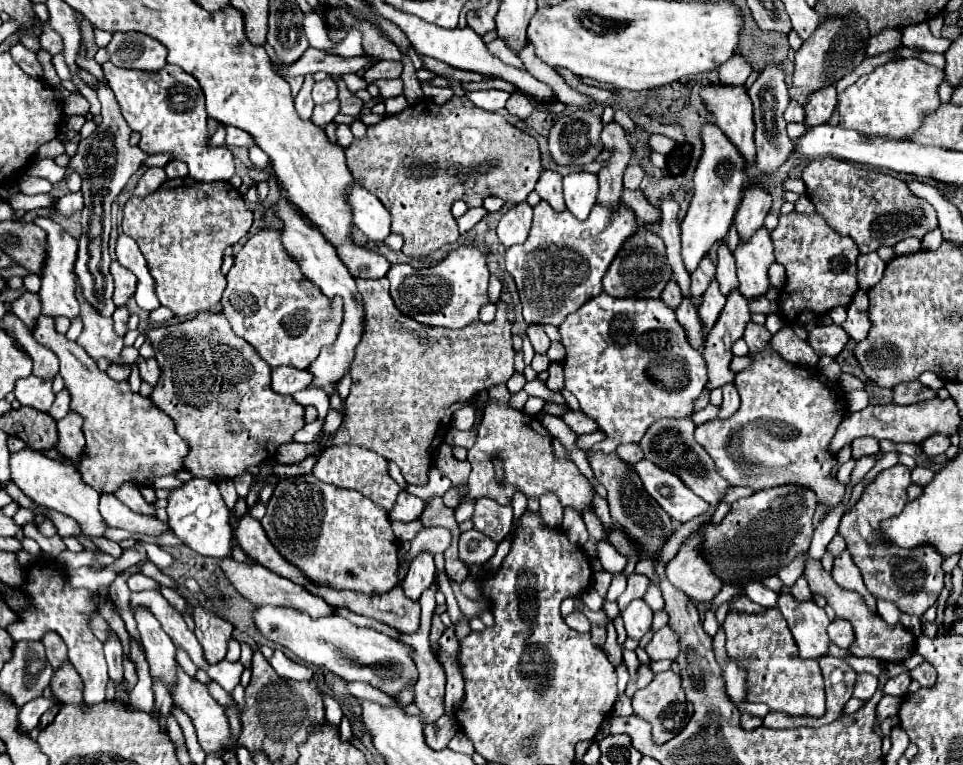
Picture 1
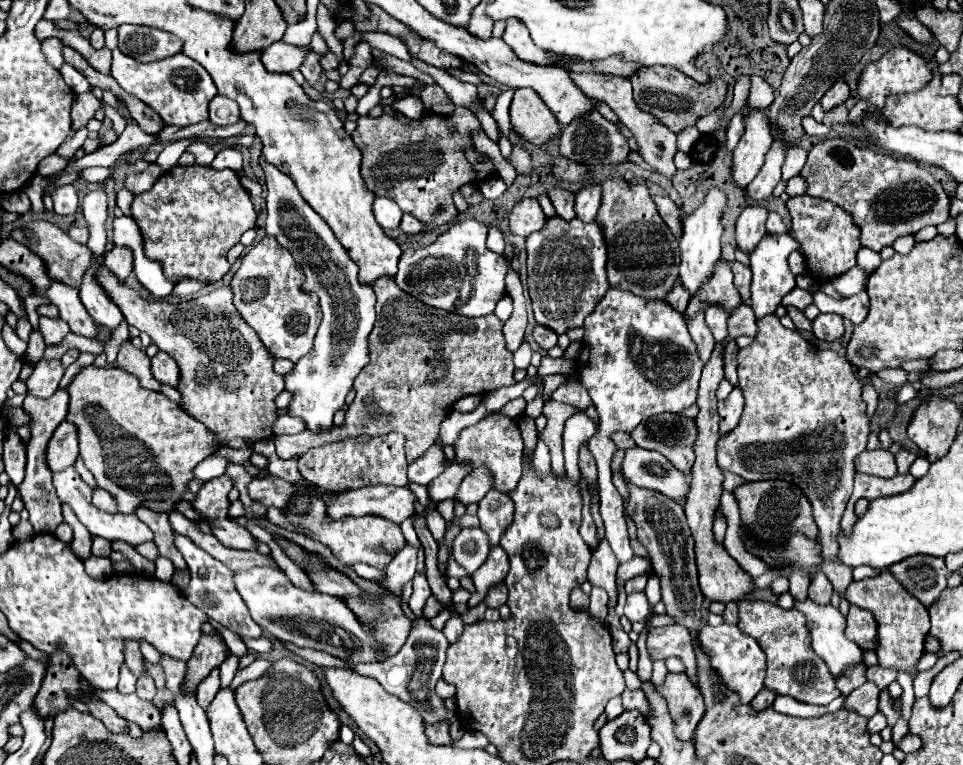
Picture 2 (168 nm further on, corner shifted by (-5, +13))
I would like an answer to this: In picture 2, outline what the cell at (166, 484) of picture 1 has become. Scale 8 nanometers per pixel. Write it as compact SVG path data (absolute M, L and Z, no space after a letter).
M212 454L212 456L208 456L204 462L200 462L194 468L194 478L198 478L198 480L210 480L210 478L222 476L226 472L226 466L228 466L226 458Z

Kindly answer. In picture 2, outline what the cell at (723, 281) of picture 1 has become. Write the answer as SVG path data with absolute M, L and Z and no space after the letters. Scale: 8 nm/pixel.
M734 260L734 262L730 264L730 268L732 268L732 272L734 272L734 286L738 288L740 298L742 298L744 302L748 302L748 300L750 300L750 278L752 278L750 268L744 266L744 264L740 264L738 260Z

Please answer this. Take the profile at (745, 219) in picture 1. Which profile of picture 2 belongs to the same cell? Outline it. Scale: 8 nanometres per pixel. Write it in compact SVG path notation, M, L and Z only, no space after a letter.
M760 204L746 206L736 220L736 242L744 252L752 252L752 248L762 240L766 234L766 222L768 210Z

